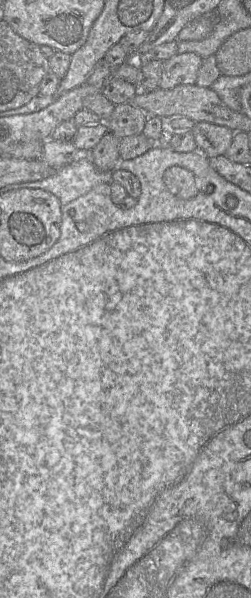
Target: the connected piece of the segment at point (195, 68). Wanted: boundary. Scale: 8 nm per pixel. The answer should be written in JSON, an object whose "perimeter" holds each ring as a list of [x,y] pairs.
{"perimeter":[[[193,52],[177,53],[162,62],[159,88],[171,89],[178,85],[195,84],[203,58]]]}

